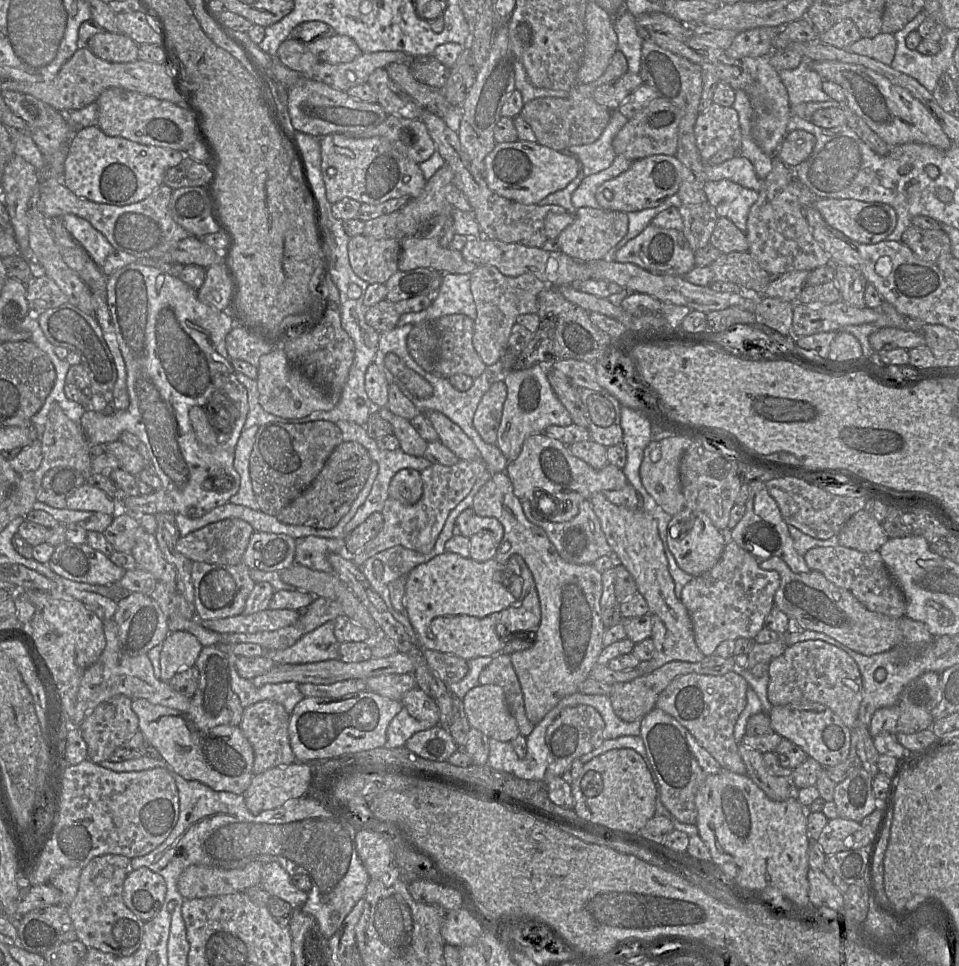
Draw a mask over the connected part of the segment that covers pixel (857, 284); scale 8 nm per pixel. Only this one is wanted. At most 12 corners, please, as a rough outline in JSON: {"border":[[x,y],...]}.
{"border":[[835,265],[842,300],[866,307],[867,281],[857,269]]}

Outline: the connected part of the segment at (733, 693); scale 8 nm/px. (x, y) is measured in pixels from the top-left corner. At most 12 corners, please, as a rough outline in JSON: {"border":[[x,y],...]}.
{"border":[[736,671],[683,674],[655,707],[722,769],[745,775],[734,727],[748,687]]}

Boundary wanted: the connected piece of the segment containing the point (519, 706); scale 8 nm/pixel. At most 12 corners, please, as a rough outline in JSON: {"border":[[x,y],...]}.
{"border":[[499,653],[478,682],[503,689],[520,735],[535,725],[510,655]]}

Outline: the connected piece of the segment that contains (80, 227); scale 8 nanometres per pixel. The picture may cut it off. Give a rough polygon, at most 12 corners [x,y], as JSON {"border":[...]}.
{"border":[[61,219],[67,231],[101,268],[113,246],[87,220]]}

